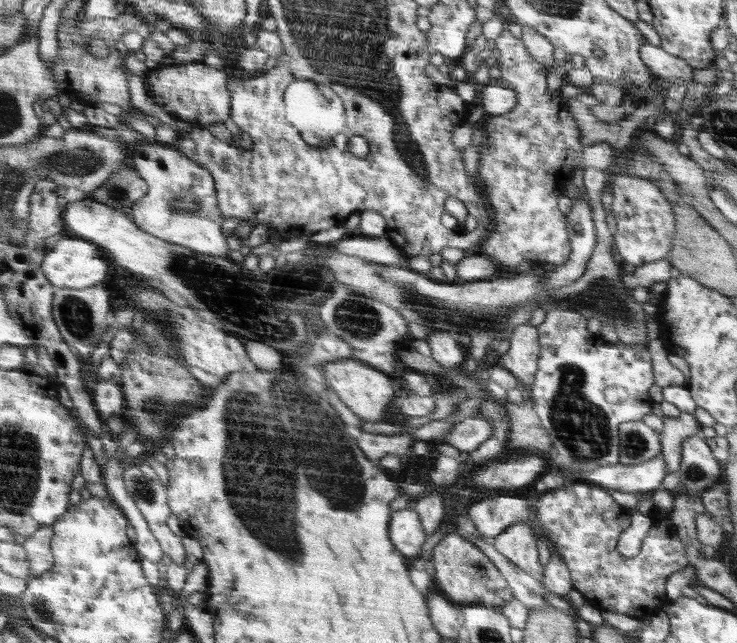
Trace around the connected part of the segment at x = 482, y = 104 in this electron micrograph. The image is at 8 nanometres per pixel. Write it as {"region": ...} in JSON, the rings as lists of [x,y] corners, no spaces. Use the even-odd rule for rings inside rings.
{"region":[[[491,81],[480,88],[478,95],[479,109],[485,116],[502,115],[510,112],[517,104],[517,95],[514,90],[501,81]]]}

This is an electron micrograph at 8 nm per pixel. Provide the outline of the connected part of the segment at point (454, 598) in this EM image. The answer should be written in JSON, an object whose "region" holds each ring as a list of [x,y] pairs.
{"region":[[[448,532],[446,536],[434,547],[432,552],[434,563],[434,576],[438,581],[438,590],[454,604],[482,603],[482,596],[488,592],[496,592],[506,588],[507,581],[499,572],[497,566],[488,559],[482,549],[470,543],[462,535]]]}

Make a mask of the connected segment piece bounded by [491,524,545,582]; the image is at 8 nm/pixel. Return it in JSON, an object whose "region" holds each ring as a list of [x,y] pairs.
{"region":[[[512,524],[491,538],[494,548],[536,581],[544,579],[545,567],[538,559],[538,546],[530,524]]]}

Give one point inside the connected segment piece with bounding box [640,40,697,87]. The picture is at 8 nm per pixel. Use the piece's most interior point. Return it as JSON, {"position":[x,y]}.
{"position":[665,65]}

